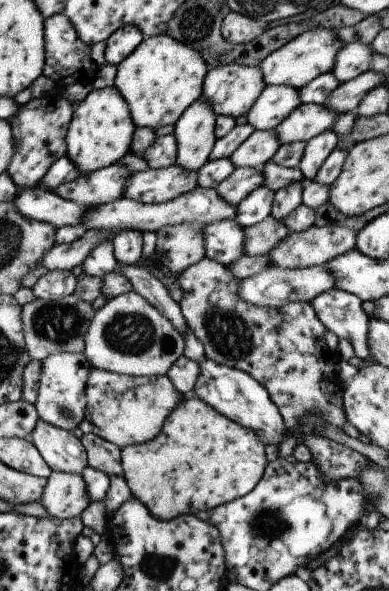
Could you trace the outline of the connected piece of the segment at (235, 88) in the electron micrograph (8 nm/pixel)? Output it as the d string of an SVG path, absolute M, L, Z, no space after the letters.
M228 64L208 69L201 94L217 116L235 118L248 113L264 86L258 66Z

